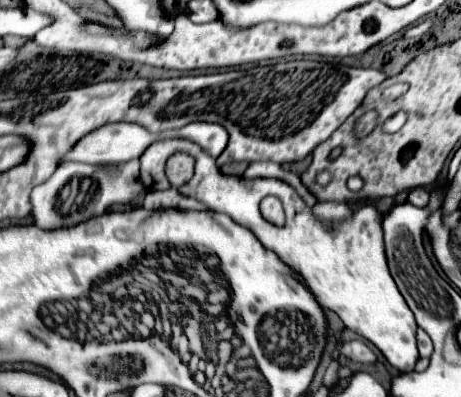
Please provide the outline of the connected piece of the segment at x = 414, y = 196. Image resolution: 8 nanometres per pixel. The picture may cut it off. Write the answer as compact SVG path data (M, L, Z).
M423 187L411 189L411 191L407 193L407 203L413 203L413 205L417 205L417 207L423 207L427 201L429 201L429 191L423 189Z

